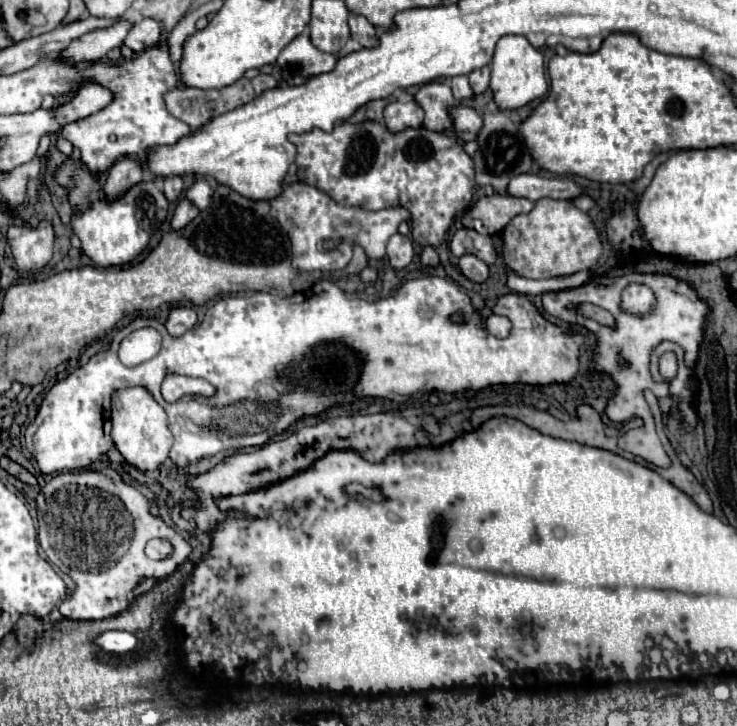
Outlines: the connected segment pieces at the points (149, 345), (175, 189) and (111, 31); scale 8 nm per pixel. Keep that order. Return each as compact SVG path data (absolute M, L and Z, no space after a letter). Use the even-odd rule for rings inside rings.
M145 327L133 331L121 341L118 356L125 366L131 367L151 359L160 349L161 335L155 329Z
M167 177L165 183L163 183L163 191L165 191L165 197L169 201L177 201L183 193L183 181L181 177Z
M117 19L115 25L103 27L89 31L75 39L63 53L61 57L73 63L91 63L91 61L101 61L105 59L107 51L113 47L121 47L123 39L127 37L127 31L133 27L131 21L127 19Z

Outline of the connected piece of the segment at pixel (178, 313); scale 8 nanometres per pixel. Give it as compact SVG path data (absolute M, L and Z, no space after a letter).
M175 307L175 309L171 309L165 327L171 337L179 337L185 331L189 331L195 323L197 323L197 315L191 307Z

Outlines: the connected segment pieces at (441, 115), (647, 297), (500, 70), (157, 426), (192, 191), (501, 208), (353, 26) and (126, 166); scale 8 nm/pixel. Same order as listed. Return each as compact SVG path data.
M445 83L421 85L419 91L415 93L415 101L425 111L423 127L427 127L429 131L439 131L439 133L453 127L451 117L447 115L447 107L457 105L457 101L451 95L449 85L445 85Z
M629 285L623 291L623 309L633 313L645 313L655 301L655 295L645 285Z
M505 35L497 41L495 55L493 55L493 69L491 69L491 91L495 97L495 103L501 109L517 109L533 99L539 99L547 93L547 81L545 81L545 63L543 63L543 51L535 49L525 37L521 35Z
M129 387L115 391L111 397L111 437L115 447L125 457L125 461L141 471L155 471L167 457L173 445L173 433L167 425L165 409L153 399L145 387Z
M197 179L187 191L185 191L185 197L189 201L193 201L199 209L207 209L209 207L209 199L211 195L215 193L215 189L205 181L205 179Z
M491 195L491 197L481 197L469 213L465 213L463 225L473 227L475 231L483 235L495 235L519 213L529 211L527 199L517 199L509 195Z
M351 15L349 17L349 29L351 29L351 39L355 39L361 47L375 47L377 45L375 27L365 17Z
M133 159L117 161L109 169L109 175L107 175L107 181L103 187L105 199L107 201L121 199L135 183L141 183L141 181L143 181L143 169L141 169L139 161L133 161Z

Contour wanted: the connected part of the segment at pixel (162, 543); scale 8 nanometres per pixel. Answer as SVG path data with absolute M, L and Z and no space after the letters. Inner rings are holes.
M151 539L145 547L145 555L149 559L155 559L155 561L161 561L161 559L167 559L173 555L173 545L167 541L167 539Z

